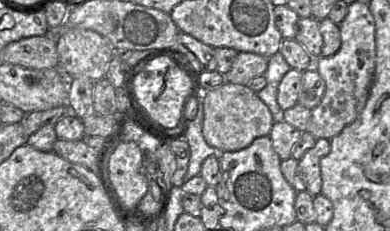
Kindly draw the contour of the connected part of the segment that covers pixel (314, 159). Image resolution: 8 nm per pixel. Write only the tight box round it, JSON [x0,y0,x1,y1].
[298,139,330,196]

